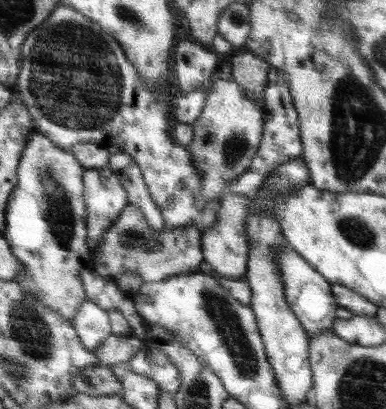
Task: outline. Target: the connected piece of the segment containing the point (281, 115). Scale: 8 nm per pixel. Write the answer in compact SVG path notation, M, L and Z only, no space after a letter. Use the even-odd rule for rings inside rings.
M279 74L278 80L274 84L267 84L264 88L264 96L262 96L262 105L264 112L264 136L260 142L260 150L252 159L252 166L243 175L236 176L237 180L232 182L227 191L230 194L244 194L252 196L257 194L265 182L266 177L270 173L274 173L274 169L290 159L297 158L302 155L303 146L301 141L301 132L299 126L299 118L292 95L286 84L284 84L284 75Z

